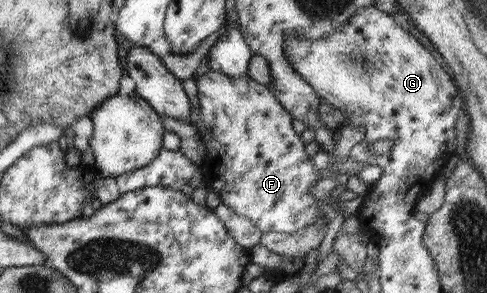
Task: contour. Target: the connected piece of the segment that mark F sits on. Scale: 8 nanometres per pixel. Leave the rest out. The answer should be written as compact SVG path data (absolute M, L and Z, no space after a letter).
M209 70L196 82L198 91L195 105L200 107L197 131L206 149L206 156L199 166L203 186L211 187L220 200L240 217L246 217L262 233L278 232L292 235L312 224L322 222L328 229L329 221L322 217L310 189L320 181L312 158L304 149L300 134L292 128L292 114L280 104L268 86L250 77L230 77L219 71Z

